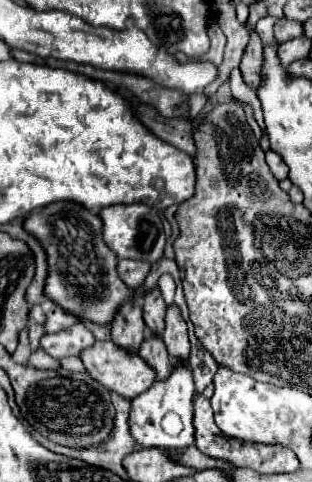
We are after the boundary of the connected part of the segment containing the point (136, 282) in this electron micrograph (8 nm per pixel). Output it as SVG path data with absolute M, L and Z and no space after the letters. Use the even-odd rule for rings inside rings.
M120 260L118 262L118 276L122 278L122 282L126 286L140 286L146 278L150 270L150 264L148 262L134 262L134 260Z

